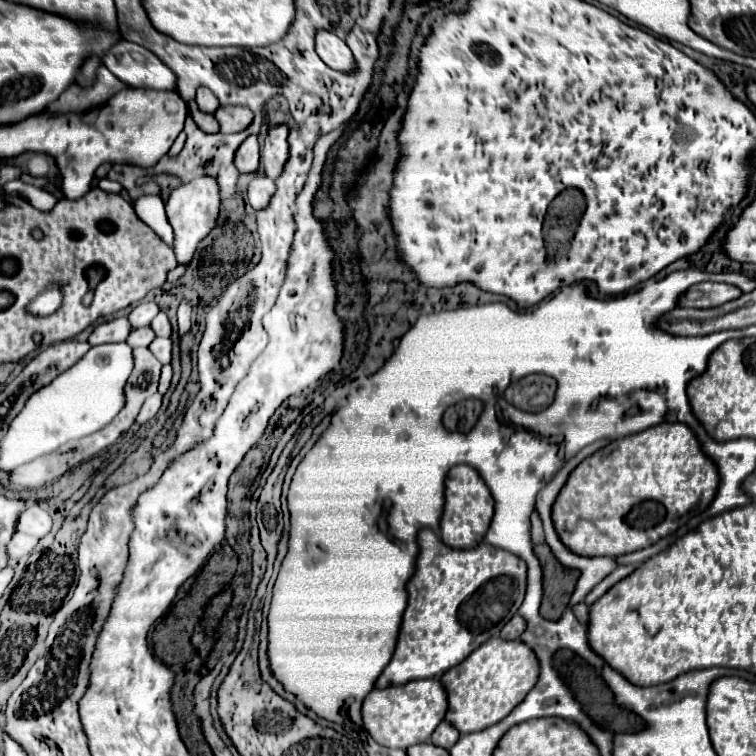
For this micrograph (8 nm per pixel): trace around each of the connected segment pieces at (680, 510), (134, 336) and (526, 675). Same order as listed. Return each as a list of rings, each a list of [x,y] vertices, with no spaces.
[[[660,423],[642,433],[616,439],[584,459],[562,487],[552,509],[552,519],[562,543],[566,543],[574,553],[586,557],[620,557],[654,545],[662,537],[672,535],[678,527],[686,525],[696,513],[706,511],[718,493],[718,485],[718,467],[702,451],[694,431],[686,423]]]
[[[140,327],[140,329],[134,329],[132,333],[130,333],[130,339],[128,339],[128,343],[132,345],[132,347],[148,347],[152,341],[154,341],[154,331],[152,331],[152,327]]]
[[[494,637],[482,643],[482,647],[478,647],[478,651],[472,651],[466,661],[442,675],[442,683],[448,691],[446,721],[462,729],[462,733],[474,733],[496,725],[534,689],[538,671],[538,657],[530,647],[526,647],[524,641],[506,641]]]

